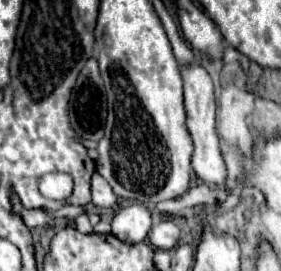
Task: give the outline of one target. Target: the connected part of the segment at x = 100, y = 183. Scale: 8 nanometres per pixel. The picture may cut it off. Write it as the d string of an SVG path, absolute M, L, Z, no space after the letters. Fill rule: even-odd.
M96 172L92 178L92 202L96 208L112 208L118 196L112 192L112 186Z

